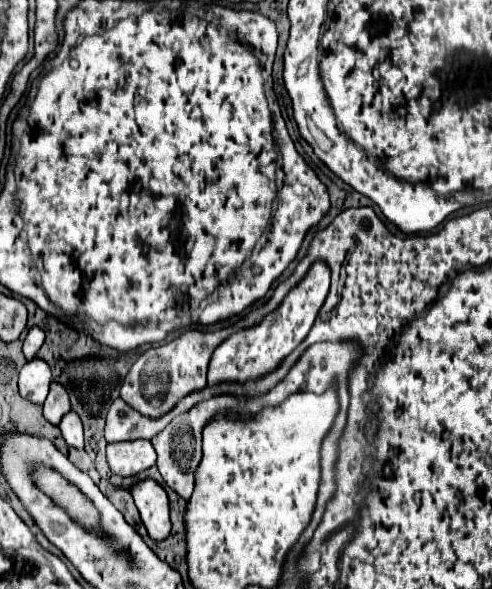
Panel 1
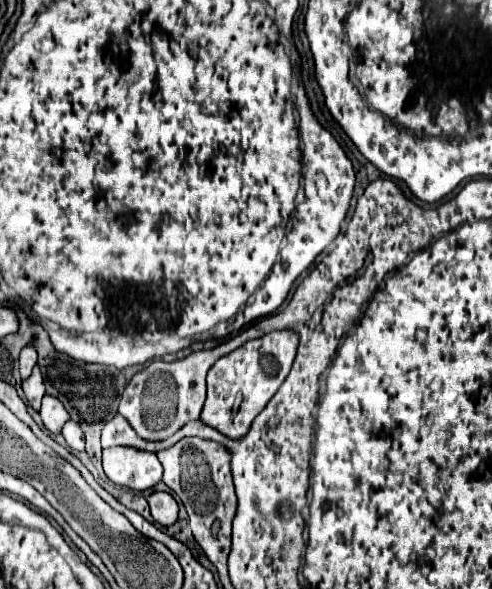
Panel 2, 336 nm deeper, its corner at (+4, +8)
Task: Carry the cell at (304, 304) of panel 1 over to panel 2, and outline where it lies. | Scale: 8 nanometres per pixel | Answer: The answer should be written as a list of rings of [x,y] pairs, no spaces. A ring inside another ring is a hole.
[[[275,330],[259,340],[249,340],[237,350],[219,358],[207,374],[207,402],[201,412],[201,422],[219,430],[231,440],[241,440],[247,436],[255,416],[267,406],[287,378],[297,344],[299,338],[293,330]]]

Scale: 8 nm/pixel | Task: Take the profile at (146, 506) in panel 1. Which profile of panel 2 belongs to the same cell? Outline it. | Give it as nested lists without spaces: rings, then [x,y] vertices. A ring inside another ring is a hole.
[[[155,492],[147,500],[149,500],[151,516],[155,518],[155,522],[159,522],[161,526],[173,526],[177,522],[179,506],[177,506],[177,502],[175,502],[175,498],[171,494]]]

